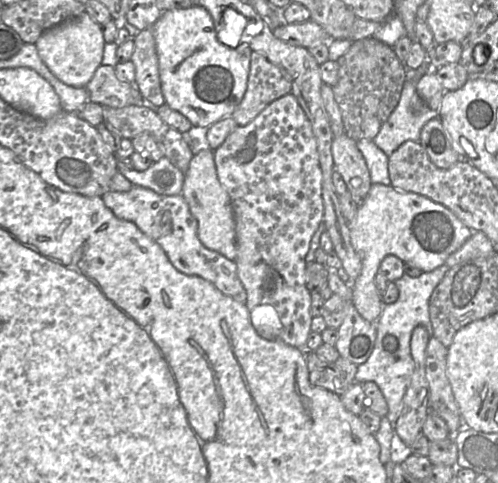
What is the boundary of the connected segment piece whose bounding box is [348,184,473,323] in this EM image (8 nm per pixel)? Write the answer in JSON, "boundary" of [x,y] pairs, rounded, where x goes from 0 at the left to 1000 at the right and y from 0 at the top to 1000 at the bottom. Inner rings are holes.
{"boundary":[[[767,381],[745,383],[699,470],[705,505],[725,540],[725,563],[707,582],[707,623],[719,648],[743,669],[759,663],[769,638],[753,573],[775,530],[791,528],[847,563],[865,563],[888,551],[950,482],[890,424],[853,406]]]}

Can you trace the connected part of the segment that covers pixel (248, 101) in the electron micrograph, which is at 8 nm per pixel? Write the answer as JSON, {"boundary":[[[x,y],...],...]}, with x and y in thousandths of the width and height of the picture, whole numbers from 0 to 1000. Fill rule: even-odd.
{"boundary":[[[506,106],[496,184],[464,242],[490,261],[550,207],[584,193],[586,174],[568,147],[528,112]]]}

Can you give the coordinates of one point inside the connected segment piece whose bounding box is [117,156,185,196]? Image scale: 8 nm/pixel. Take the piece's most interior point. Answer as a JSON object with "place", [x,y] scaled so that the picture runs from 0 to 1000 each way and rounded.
{"place":[327,369]}

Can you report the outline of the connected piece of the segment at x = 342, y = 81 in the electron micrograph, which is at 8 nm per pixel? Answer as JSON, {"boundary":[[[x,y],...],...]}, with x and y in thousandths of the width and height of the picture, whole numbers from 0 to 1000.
{"boundary":[[[751,77],[709,85],[703,101],[677,124],[677,130],[679,168],[667,186],[685,230],[693,277],[717,296],[727,288],[725,261],[735,242],[755,242],[769,257],[797,222],[815,168],[815,137],[799,122],[789,97]]]}

